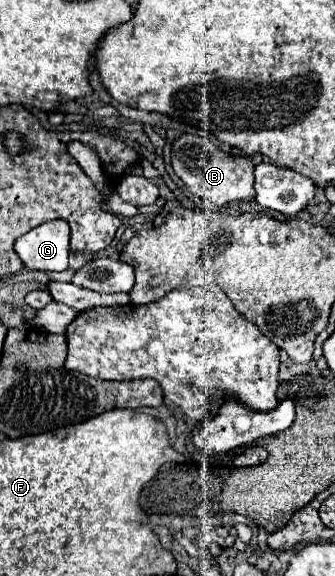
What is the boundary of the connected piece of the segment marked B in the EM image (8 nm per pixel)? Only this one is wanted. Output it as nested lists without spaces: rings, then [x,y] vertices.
[[[182,135],[172,145],[172,169],[186,183],[186,187],[210,201],[216,207],[226,207],[230,201],[254,199],[254,163],[244,155],[230,155],[218,149],[212,141],[200,135]]]

